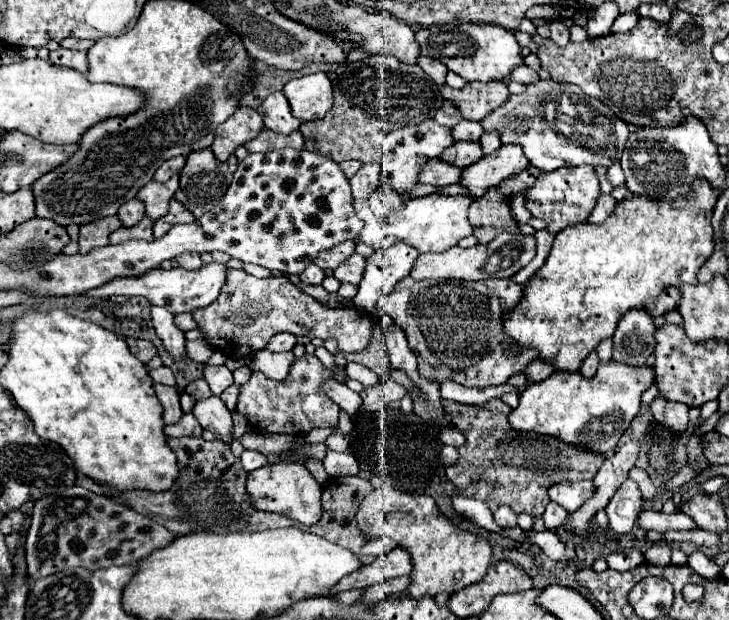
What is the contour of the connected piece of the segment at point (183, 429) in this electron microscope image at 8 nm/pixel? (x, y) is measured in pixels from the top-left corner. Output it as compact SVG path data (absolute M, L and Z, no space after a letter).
M186 413L178 423L166 425L164 433L168 437L202 437L202 427L192 413Z

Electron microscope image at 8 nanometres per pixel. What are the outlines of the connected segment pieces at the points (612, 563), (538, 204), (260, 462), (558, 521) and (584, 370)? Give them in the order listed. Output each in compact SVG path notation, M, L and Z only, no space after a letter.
M630 547L624 553L612 553L602 557L608 561L608 567L616 571L632 571L634 567L644 563L644 553L638 547Z
M564 167L556 169L552 173L544 173L532 189L526 191L526 207L534 217L540 217L548 223L550 233L558 233L566 229L568 225L574 225L576 221L586 221L592 213L592 209L598 203L600 187L598 187L598 175L594 167Z
M244 451L240 459L242 459L242 467L244 467L248 473L254 471L254 469L260 469L260 467L264 467L264 465L268 465L266 455L262 455L262 453L258 453L258 451Z
M550 501L548 507L546 507L546 511L544 511L546 529L558 529L560 525L564 525L566 517L568 517L568 511L562 505L556 505L554 501Z
M592 351L592 353L584 359L584 363L582 363L582 367L580 367L580 373L582 373L584 377L594 377L598 365L600 365L600 359L598 359L598 355Z

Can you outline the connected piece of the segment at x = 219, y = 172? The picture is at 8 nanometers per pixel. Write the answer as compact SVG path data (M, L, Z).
M210 149L190 153L186 159L186 165L180 171L180 189L174 193L174 199L180 201L194 217L202 217L224 197L232 181L232 175L236 171L236 165L238 165L238 159L234 155L228 161L220 163Z

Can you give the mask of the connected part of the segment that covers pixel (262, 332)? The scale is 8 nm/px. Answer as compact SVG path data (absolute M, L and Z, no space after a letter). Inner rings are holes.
M230 269L220 297L198 311L192 313L198 329L202 331L202 341L212 349L224 351L226 357L244 359L254 351L260 351L268 345L270 337L276 333L292 333L296 337L320 337L336 339L338 349L346 353L360 351L368 347L372 337L373 323L368 313L356 307L328 307L316 299L304 295L290 279L286 277L268 277L256 279L242 269Z

